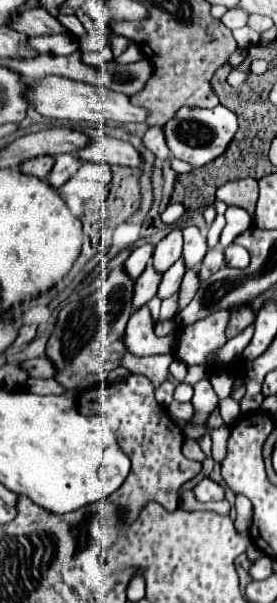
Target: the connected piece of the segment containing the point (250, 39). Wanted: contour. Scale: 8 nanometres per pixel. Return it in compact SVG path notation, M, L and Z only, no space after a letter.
M243 27L243 29L237 29L237 33L235 33L235 39L237 39L237 43L239 43L239 49L243 49L243 51L247 51L249 47L253 47L253 45L259 45L259 39L261 39L261 33L259 31L255 31L253 27Z

